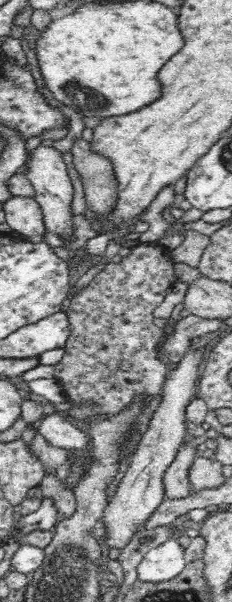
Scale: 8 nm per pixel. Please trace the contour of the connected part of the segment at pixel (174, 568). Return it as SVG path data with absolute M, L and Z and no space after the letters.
M170 538L144 555L136 569L137 579L152 583L167 582L182 573L186 564L186 550L177 539Z

